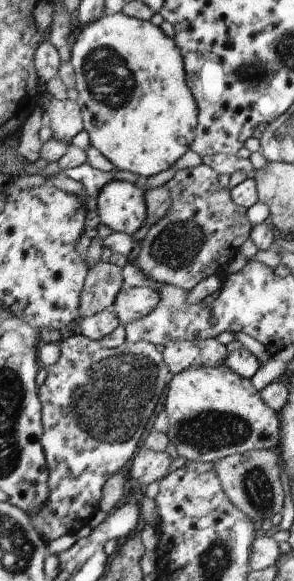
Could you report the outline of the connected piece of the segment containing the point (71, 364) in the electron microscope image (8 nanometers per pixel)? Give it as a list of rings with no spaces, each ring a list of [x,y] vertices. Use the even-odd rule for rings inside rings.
[[[65,334],[60,344],[59,361],[47,367],[47,377],[39,387],[43,395],[43,445],[50,471],[50,499],[39,511],[31,513],[31,523],[50,542],[61,535],[76,534],[99,509],[99,499],[107,479],[125,469],[125,463],[137,451],[137,441],[143,435],[157,401],[169,387],[173,377],[157,346],[148,341],[123,343],[116,348],[101,347],[83,334]]]

